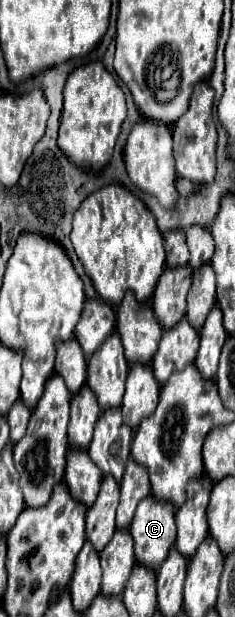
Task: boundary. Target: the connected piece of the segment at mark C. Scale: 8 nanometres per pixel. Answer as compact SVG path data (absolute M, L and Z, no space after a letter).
M147 496L137 508L129 532L135 540L137 564L157 570L175 544L175 512Z

